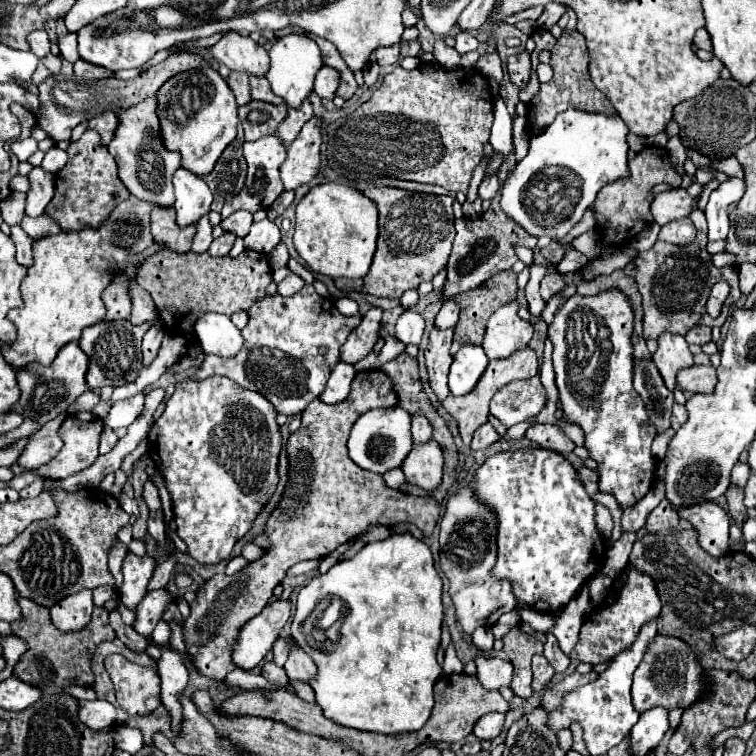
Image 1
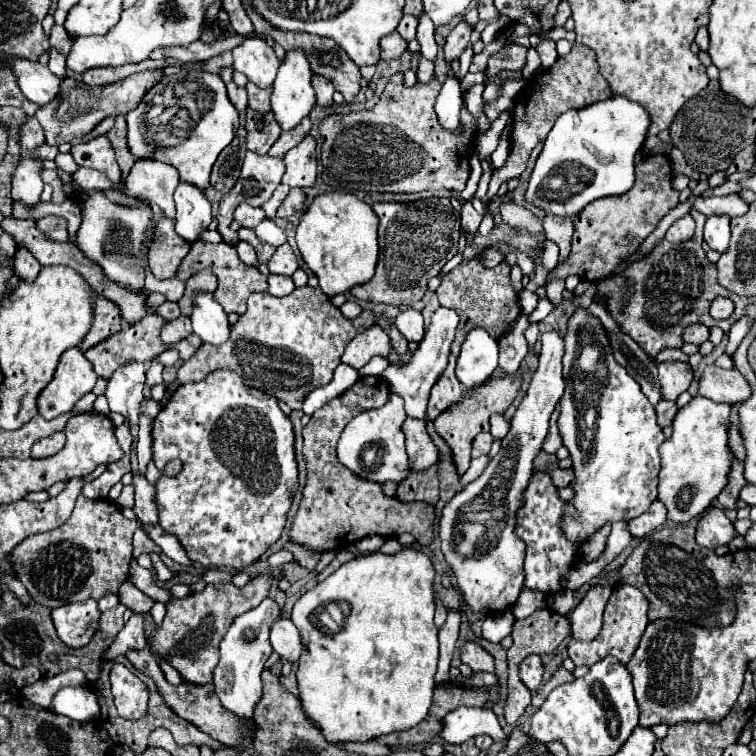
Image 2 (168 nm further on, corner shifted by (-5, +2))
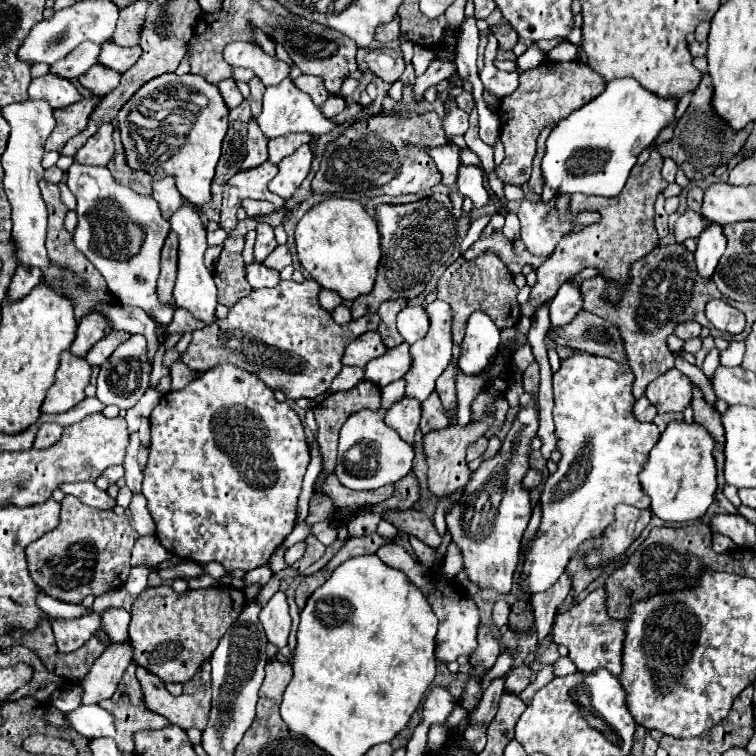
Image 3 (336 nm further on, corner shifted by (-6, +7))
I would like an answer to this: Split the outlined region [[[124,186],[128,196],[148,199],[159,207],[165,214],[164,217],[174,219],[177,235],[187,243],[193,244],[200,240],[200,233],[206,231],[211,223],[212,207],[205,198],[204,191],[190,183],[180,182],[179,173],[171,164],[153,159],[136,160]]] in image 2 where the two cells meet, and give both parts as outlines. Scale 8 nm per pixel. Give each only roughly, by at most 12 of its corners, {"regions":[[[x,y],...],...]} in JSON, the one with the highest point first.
{"regions":[[[136,160],[126,194],[176,217],[179,173],[171,164]],[[175,188],[175,231],[193,244],[212,220],[204,191]]]}

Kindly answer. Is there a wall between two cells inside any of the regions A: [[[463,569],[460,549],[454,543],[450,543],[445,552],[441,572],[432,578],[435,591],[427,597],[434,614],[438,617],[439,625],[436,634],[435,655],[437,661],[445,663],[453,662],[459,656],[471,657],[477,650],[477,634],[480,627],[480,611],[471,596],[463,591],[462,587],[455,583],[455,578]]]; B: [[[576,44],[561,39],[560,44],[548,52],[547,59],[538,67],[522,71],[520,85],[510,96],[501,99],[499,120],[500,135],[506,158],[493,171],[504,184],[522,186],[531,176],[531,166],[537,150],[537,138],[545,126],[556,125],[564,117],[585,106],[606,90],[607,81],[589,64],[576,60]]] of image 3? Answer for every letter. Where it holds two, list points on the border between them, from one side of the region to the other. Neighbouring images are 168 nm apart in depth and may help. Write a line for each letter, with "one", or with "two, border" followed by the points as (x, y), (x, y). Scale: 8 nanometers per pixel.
A: one
B: two, border (547, 59), (555, 61), (575, 59)

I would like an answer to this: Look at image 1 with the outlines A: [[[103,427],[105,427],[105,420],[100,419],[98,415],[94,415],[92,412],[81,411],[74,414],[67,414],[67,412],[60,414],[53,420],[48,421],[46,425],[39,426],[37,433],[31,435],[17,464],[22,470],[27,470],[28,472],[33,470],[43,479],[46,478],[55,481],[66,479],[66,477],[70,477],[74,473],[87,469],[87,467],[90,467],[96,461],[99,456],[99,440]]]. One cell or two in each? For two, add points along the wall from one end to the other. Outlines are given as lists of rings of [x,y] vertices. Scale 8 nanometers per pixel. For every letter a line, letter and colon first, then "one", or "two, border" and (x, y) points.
A: two, border (67, 414), (57, 428), (62, 445), (47, 463), (34, 471)

